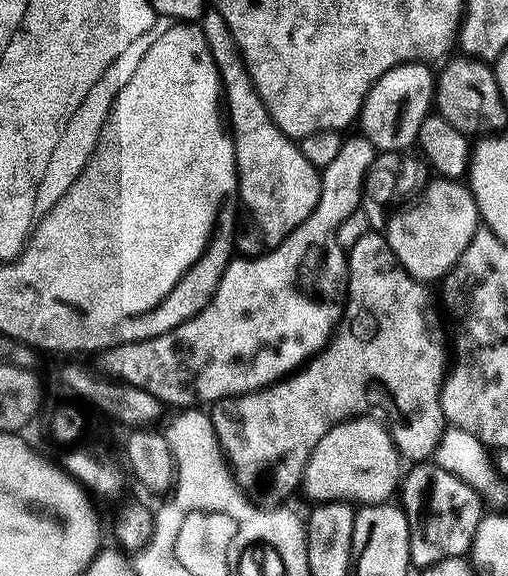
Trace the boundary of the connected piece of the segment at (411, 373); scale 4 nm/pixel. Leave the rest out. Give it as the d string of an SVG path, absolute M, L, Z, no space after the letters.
M364 231L364 234L353 243L352 249L350 245L346 256L348 258L348 292L344 303L344 312L340 314L340 323L336 326L328 344L315 357L301 365L298 371L274 382L273 385L267 385L265 389L256 389L252 393L240 393L236 397L223 397L221 401L215 402L211 406L210 416L212 418L212 426L216 432L216 438L220 444L220 452L226 458L236 484L239 485L240 490L244 492L244 496L253 505L261 507L283 506L287 502L284 500L295 489L299 490L301 488L304 480L304 468L308 466L308 460L318 443L318 439L322 439L322 435L326 435L326 431L330 431L330 427L342 423L350 417L371 415L383 421L388 427L388 434L392 436L392 441L396 448L400 450L401 458L408 460L409 457L409 462L412 463L427 462L435 454L440 437L446 428L442 403L440 402L440 386L444 383L446 366L449 364L450 357L446 352L445 326L444 329L440 326L440 317L436 314L435 307L432 306L432 293L428 290L431 288L423 281L414 280L400 266L400 261L394 255L387 236L383 232Z

